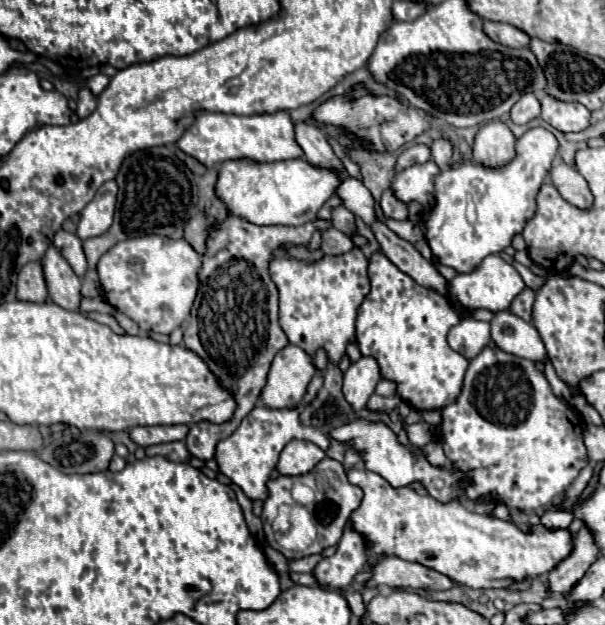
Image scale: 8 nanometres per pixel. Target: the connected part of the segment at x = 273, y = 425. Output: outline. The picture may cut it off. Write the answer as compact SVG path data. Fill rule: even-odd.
M317 371L315 373L302 402L297 407L283 409L283 411L275 411L275 409L267 409L267 407L255 407L241 421L239 429L231 437L219 441L217 453L215 453L219 471L225 477L229 477L235 485L239 485L241 491L251 501L255 501L255 499L265 501L267 499L267 481L269 481L269 475L271 475L271 471L277 465L277 459L279 459L281 449L291 439L305 439L305 441L311 441L311 443L319 445L324 451L328 450L330 446L329 437L323 431L319 431L319 429L315 429L311 425L309 427L303 425L299 419L299 411L302 411L315 399L319 389L323 386L324 375L324 371Z

